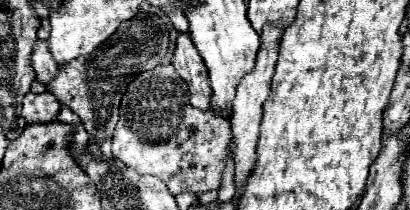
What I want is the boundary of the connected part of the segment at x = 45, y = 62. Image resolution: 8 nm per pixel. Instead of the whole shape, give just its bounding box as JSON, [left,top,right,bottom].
[32,40,58,90]

